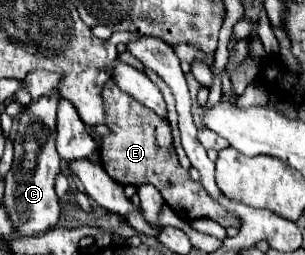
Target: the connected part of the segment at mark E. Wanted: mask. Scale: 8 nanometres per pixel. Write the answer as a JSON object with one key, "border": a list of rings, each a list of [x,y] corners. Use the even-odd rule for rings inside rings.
{"border":[[[112,80],[106,82],[102,90],[102,98],[106,104],[106,126],[110,128],[110,134],[102,138],[100,144],[100,160],[104,170],[120,184],[152,184],[160,190],[166,204],[176,210],[176,214],[186,220],[198,220],[198,218],[210,218],[218,222],[220,226],[238,228],[240,222],[234,214],[226,212],[218,202],[214,202],[206,190],[194,182],[186,168],[180,166],[176,150],[174,150],[174,136],[168,120],[160,118],[150,108],[136,102],[132,96],[124,94]]]}

